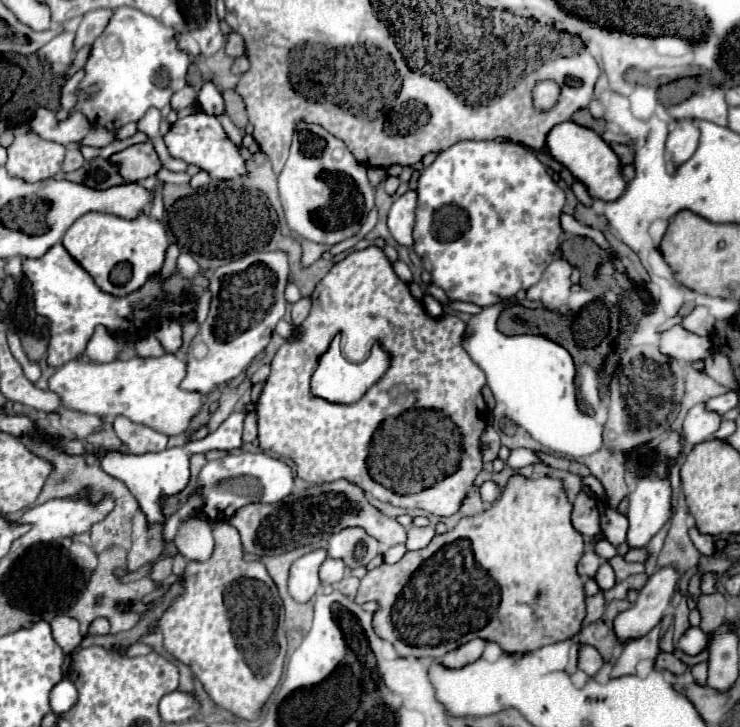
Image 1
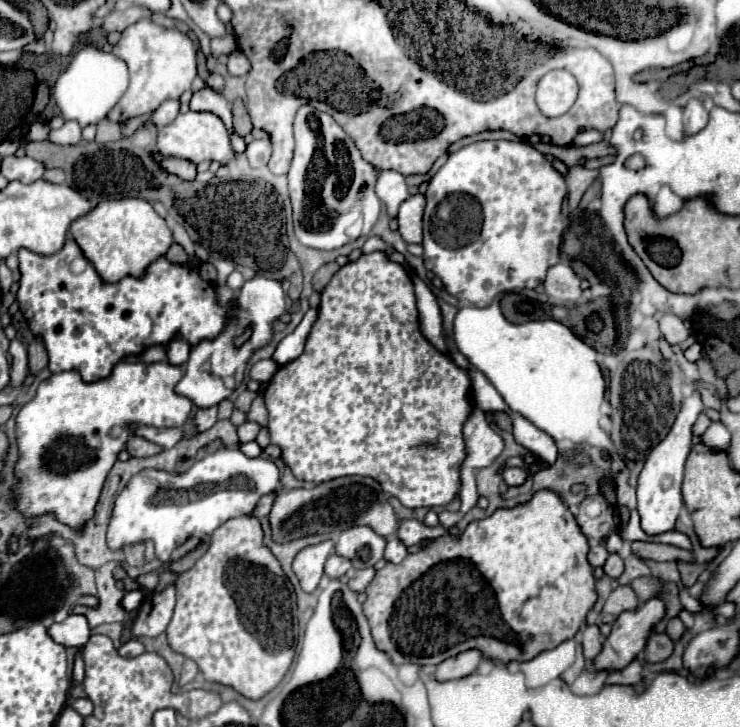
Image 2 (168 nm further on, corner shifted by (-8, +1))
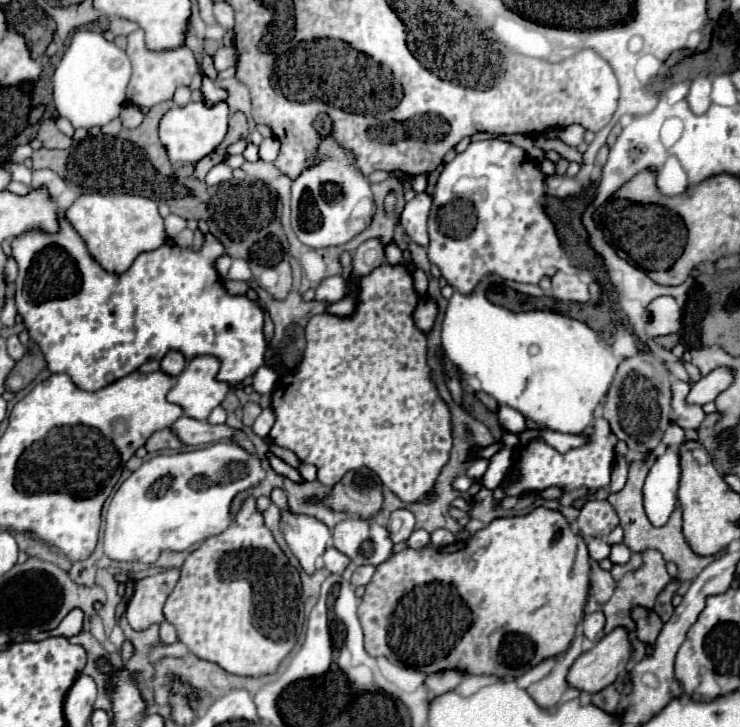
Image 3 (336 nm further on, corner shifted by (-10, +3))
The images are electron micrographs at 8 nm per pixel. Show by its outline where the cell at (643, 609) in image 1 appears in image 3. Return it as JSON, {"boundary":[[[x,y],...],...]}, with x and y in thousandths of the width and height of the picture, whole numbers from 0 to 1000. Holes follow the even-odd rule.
{"boundary":[[[843,862],[830,865],[805,882],[805,887],[786,898],[768,926],[773,945],[784,950],[808,953],[832,937],[832,928],[846,926],[846,915],[854,904],[854,884]]]}

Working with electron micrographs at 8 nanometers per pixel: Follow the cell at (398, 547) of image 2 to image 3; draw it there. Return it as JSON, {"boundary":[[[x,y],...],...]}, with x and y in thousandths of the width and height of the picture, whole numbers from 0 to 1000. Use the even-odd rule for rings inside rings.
{"boundary":[[[562,728],[562,730],[554,736],[554,741],[549,744],[549,750],[551,750],[554,755],[570,755],[570,752],[581,750],[581,733],[573,730],[573,728]]]}

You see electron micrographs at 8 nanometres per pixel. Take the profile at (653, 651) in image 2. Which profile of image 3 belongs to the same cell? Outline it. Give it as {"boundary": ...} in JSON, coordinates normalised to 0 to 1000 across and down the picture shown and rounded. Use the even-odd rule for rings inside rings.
{"boundary":[[[857,838],[857,851],[859,851],[859,873],[868,884],[873,887],[884,887],[886,884],[886,876],[892,873],[895,868],[895,854],[892,849],[884,843],[884,840],[873,840],[873,838]]]}

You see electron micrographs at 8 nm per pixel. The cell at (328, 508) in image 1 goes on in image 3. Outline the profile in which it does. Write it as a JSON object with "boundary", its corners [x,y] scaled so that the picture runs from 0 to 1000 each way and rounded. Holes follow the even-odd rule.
{"boundary":[[[500,645],[473,648],[449,670],[443,681],[435,684],[435,692],[449,703],[503,714],[514,706],[519,692],[516,662]]]}

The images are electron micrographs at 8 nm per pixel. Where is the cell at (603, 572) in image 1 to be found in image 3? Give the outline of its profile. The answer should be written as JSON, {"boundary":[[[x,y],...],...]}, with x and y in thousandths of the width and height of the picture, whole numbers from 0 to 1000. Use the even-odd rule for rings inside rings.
{"boundary":[[[838,747],[838,750],[827,750],[824,772],[827,772],[830,777],[846,777],[846,774],[849,774],[849,769],[851,769],[851,758],[846,755],[846,750],[843,750],[843,747]]]}

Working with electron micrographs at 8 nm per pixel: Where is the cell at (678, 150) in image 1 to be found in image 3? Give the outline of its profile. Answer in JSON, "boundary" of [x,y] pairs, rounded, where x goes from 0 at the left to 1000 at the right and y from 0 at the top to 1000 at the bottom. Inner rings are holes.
{"boundary":[[[943,106],[932,117],[932,128],[927,133],[938,158],[951,158],[959,147],[959,120],[962,111],[957,106]]]}

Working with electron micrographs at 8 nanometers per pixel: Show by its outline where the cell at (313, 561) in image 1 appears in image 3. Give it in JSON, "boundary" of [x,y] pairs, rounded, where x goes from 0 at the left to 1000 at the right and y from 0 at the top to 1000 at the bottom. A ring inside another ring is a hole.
{"boundary":[[[368,673],[365,686],[378,700],[384,700],[381,730],[384,730],[389,752],[395,755],[397,766],[405,772],[408,783],[416,791],[422,791],[427,785],[427,772],[438,763],[441,752],[446,750],[449,730],[424,711],[389,706],[386,703],[386,678],[384,678],[384,673]]]}

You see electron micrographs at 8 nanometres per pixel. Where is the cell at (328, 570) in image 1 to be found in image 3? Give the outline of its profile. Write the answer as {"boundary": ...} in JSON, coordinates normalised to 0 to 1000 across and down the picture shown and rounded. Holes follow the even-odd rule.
{"boundary":[[[443,752],[443,755],[441,755],[435,772],[438,772],[438,780],[441,780],[446,788],[462,788],[462,785],[473,777],[473,769],[470,769],[465,761],[459,761],[457,755],[451,755],[451,752]]]}

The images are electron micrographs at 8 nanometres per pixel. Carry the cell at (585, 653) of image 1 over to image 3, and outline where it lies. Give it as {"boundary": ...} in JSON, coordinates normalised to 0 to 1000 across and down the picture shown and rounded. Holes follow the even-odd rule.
{"boundary":[[[811,840],[792,846],[792,851],[789,851],[789,873],[792,873],[792,879],[805,882],[811,876],[814,865],[816,865],[816,846]]]}

